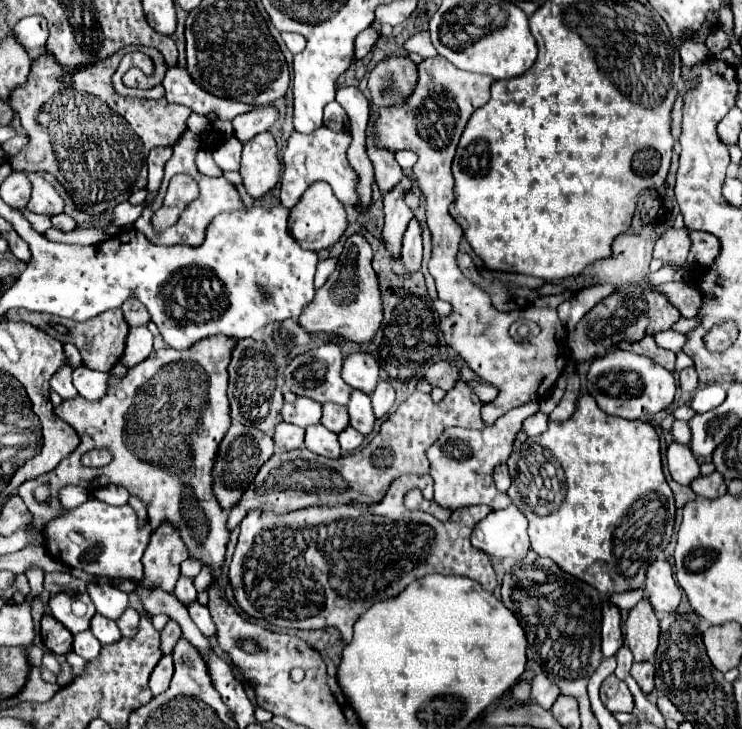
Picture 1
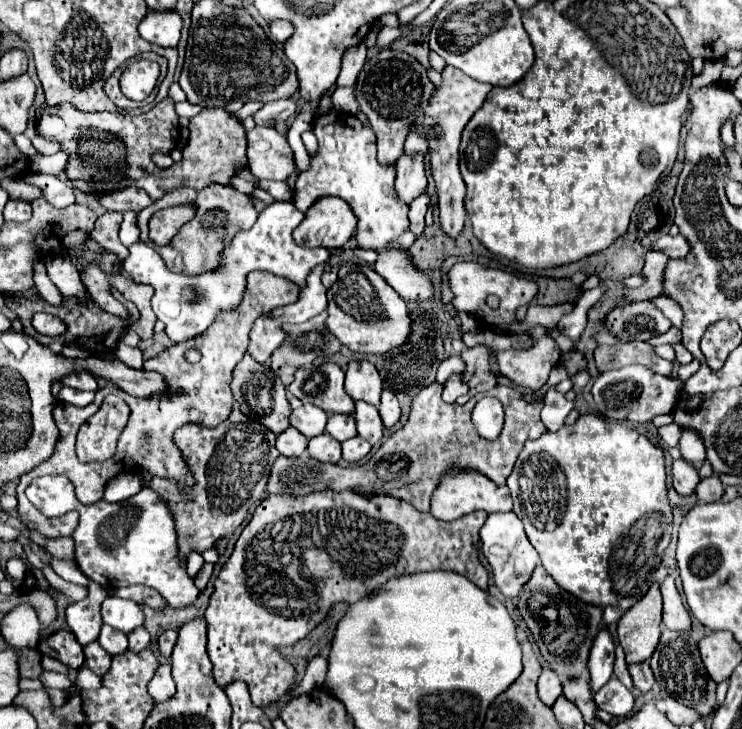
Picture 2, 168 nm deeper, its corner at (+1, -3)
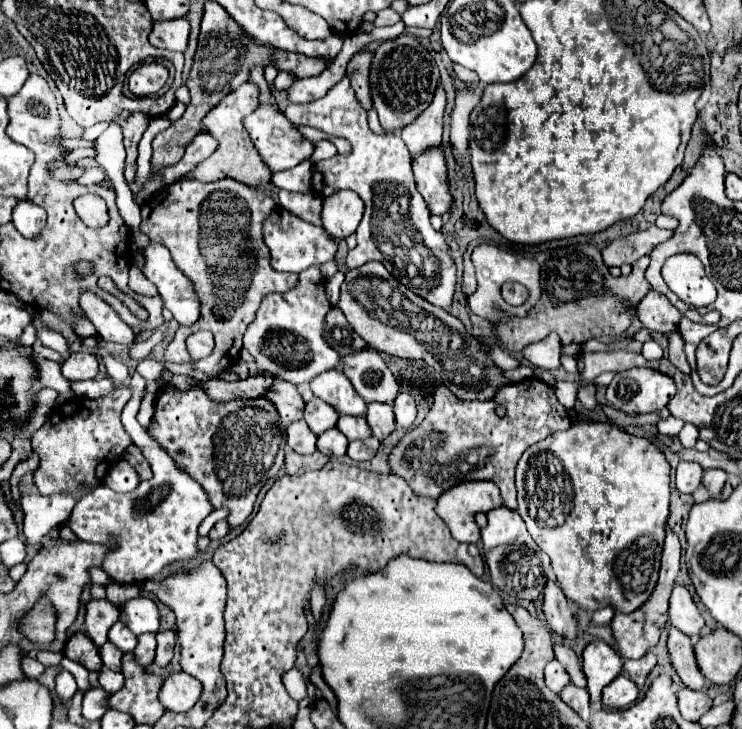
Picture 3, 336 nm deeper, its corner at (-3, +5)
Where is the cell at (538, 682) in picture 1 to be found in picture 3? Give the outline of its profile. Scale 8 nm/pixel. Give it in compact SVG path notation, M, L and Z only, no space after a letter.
M551 660L545 668L545 682L555 694L559 694L571 680L569 680L569 674L565 672L565 668L561 668L561 664L557 660Z

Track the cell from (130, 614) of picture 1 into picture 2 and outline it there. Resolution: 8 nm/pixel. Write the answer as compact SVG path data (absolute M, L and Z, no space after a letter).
M139 626L133 632L129 632L127 638L129 638L129 650L133 650L133 652L141 652L143 648L147 648L145 644L151 642L149 640L149 632L145 630L145 626Z

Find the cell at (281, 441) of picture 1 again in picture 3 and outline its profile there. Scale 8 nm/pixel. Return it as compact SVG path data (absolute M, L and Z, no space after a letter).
M303 420L293 422L287 428L287 444L297 454L313 454L315 452L315 440L317 440L317 436L309 430L309 426Z

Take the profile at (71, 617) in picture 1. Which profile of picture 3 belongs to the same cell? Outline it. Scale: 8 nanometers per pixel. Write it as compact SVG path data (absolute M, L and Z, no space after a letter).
M91 600L87 604L87 614L85 614L87 636L97 646L103 646L107 642L107 632L117 620L119 612L113 604L109 604L109 600Z

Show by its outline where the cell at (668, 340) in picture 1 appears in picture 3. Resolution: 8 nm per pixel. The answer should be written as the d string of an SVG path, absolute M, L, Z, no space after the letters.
M647 340L641 348L641 354L647 358L647 360L657 360L657 358L663 358L663 350L661 346L655 342L655 340Z

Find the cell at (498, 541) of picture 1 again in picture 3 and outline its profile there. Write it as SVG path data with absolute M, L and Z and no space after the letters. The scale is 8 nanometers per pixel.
M505 506L489 510L487 526L481 528L481 540L485 548L485 562L489 566L491 582L497 590L501 590L507 596L529 602L537 600L543 594L551 572L549 556L543 550L539 550L539 546L533 542L531 534L525 528L525 522L515 510L509 510Z

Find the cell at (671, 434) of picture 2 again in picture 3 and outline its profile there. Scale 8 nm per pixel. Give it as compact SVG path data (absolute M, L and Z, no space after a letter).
M671 416L671 418L663 420L663 422L659 422L657 428L659 428L659 434L665 434L665 436L677 436L677 434L681 432L681 428L683 428L683 422Z

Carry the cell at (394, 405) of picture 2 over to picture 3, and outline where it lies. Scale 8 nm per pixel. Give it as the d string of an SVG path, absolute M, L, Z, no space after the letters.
M401 392L401 394L395 398L393 410L395 410L397 426L401 426L401 428L409 428L409 426L415 422L417 408L415 408L415 400L413 400L409 394Z

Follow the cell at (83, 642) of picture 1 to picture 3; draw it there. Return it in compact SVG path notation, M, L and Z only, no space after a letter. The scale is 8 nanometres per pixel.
M111 642L103 644L99 648L101 652L101 660L103 660L103 666L113 670L113 672L121 672L121 658L123 658L123 652L119 648L115 648Z

